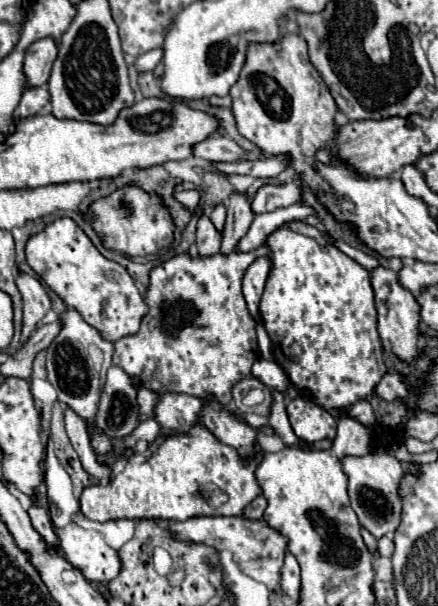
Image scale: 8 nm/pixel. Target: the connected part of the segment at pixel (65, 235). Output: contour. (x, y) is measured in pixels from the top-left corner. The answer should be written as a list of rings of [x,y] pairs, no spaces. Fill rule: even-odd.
[[[56,219],[44,231],[30,237],[26,245],[26,261],[46,285],[68,307],[74,307],[84,321],[98,329],[106,341],[116,343],[122,337],[138,333],[142,317],[148,313],[142,293],[128,271],[102,257],[72,219]]]

